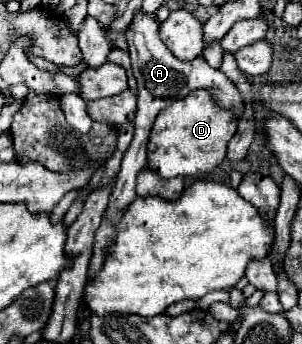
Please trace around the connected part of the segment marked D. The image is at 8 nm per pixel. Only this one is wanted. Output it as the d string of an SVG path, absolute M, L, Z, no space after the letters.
M194 90L156 116L148 140L148 168L164 180L174 176L202 176L224 160L236 126L238 122L228 110L216 106L204 90Z

